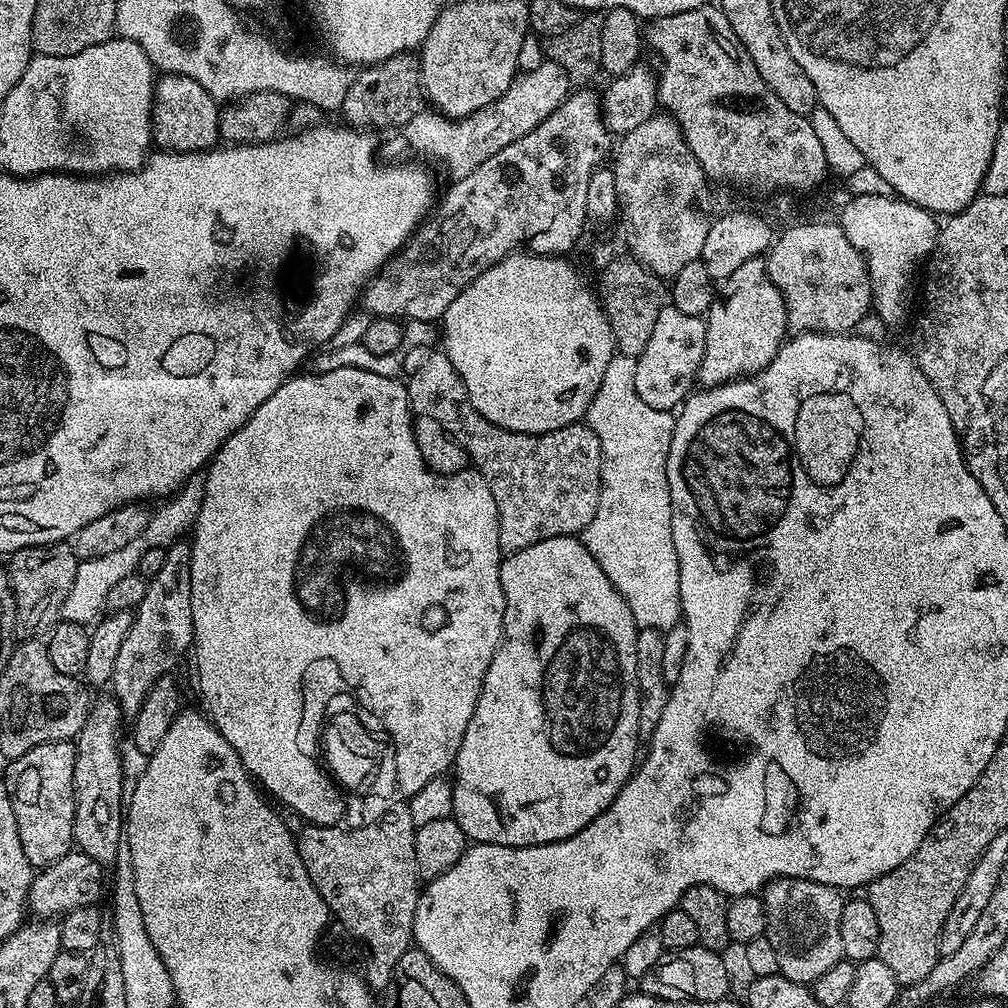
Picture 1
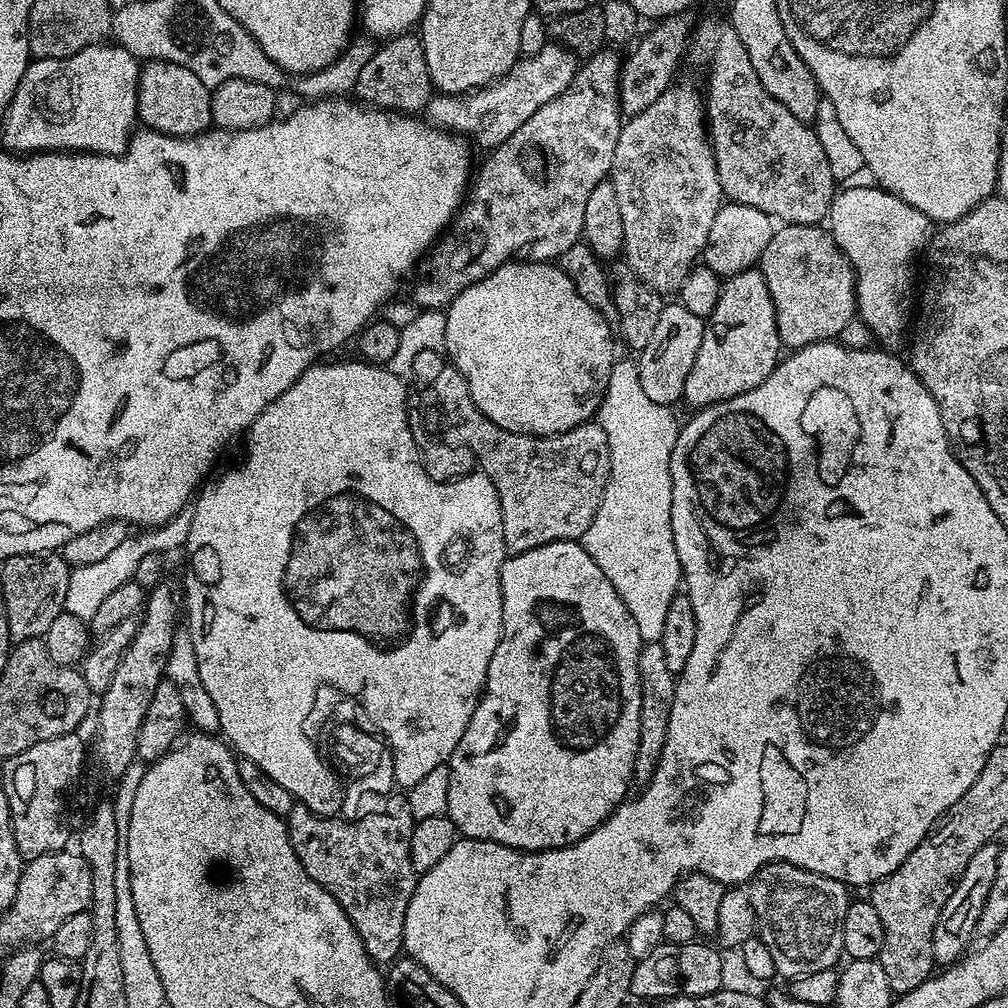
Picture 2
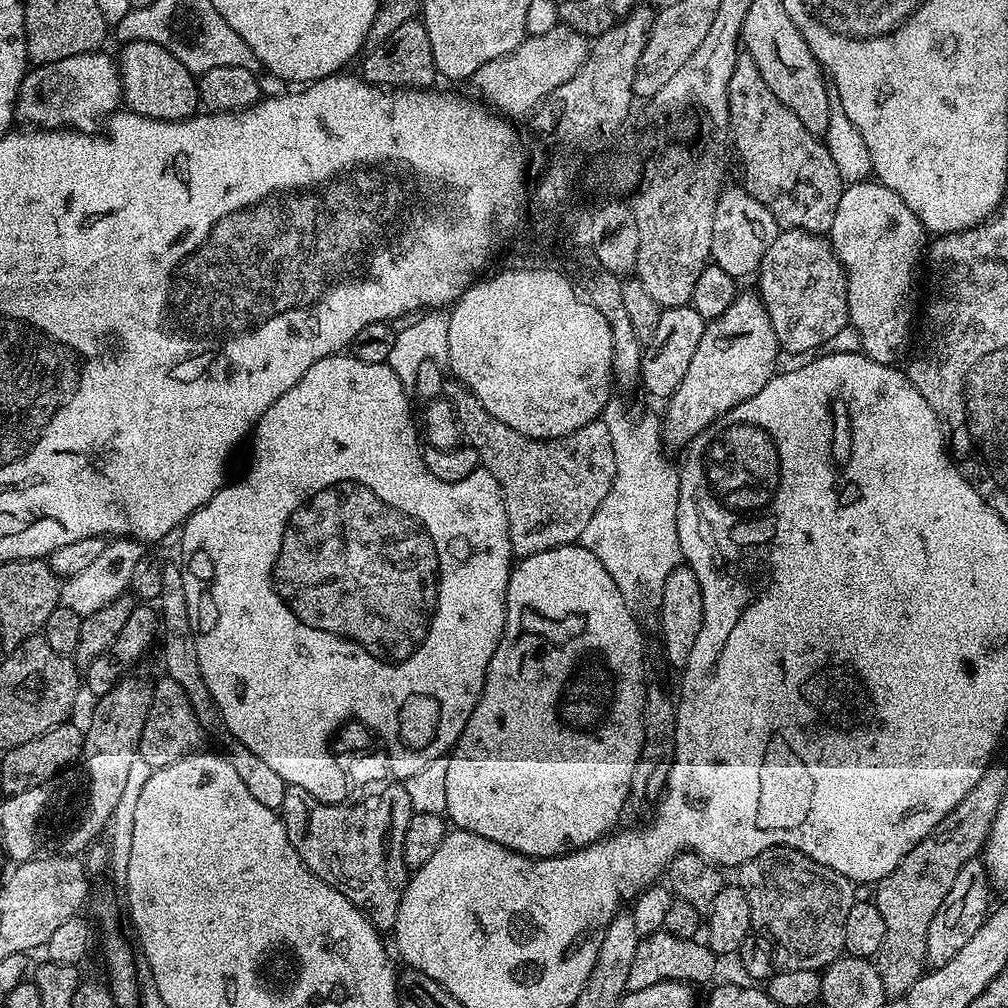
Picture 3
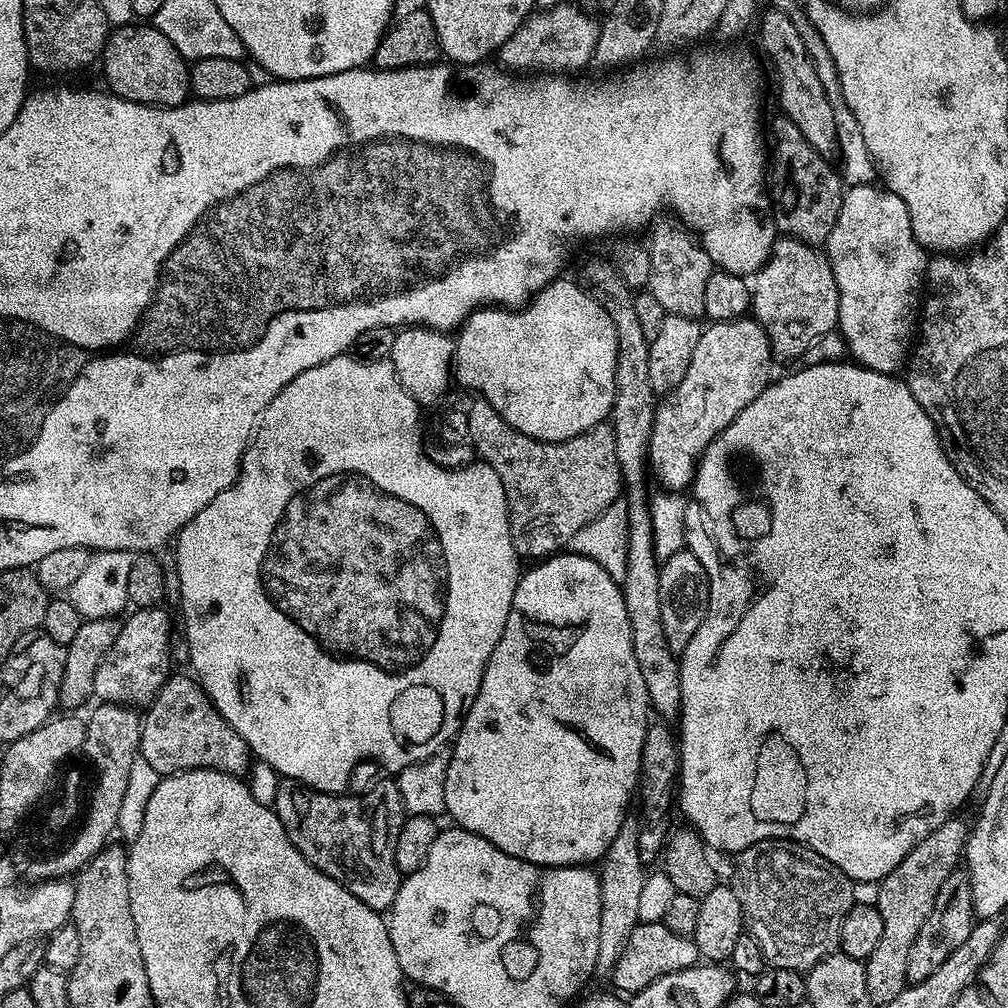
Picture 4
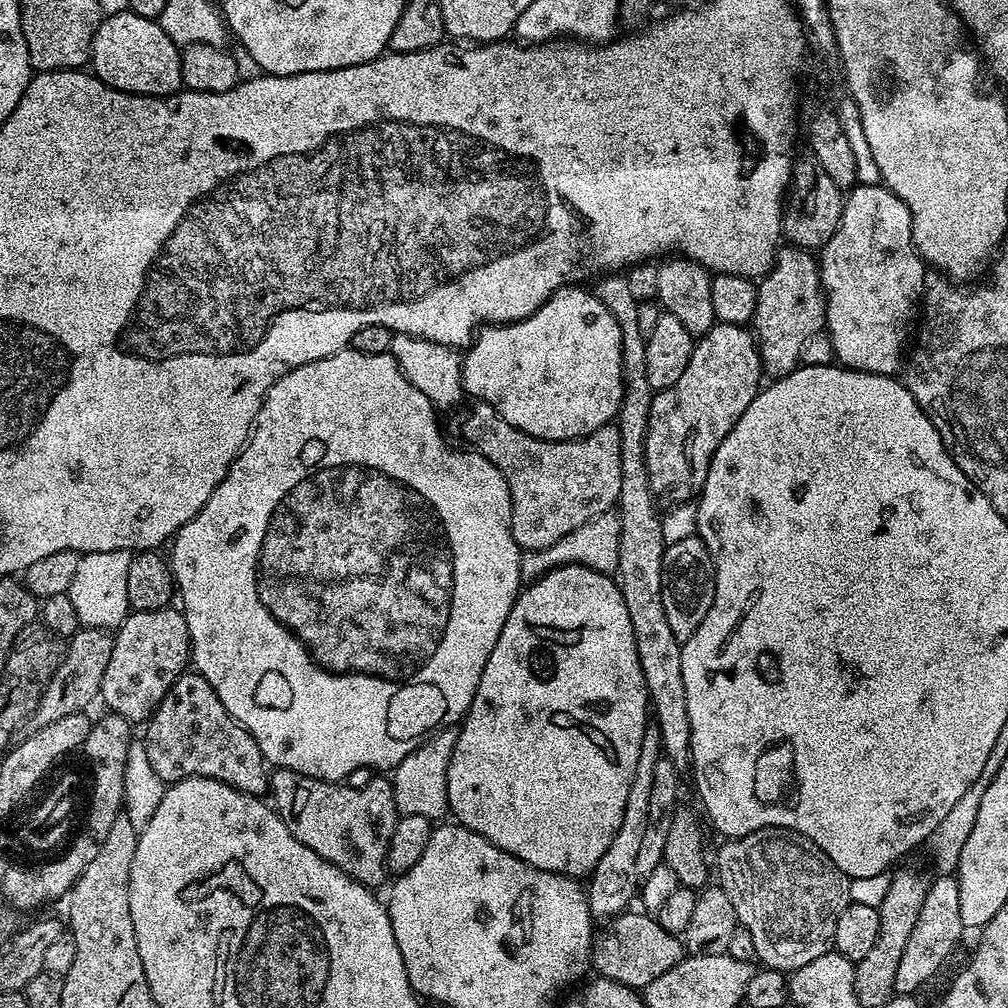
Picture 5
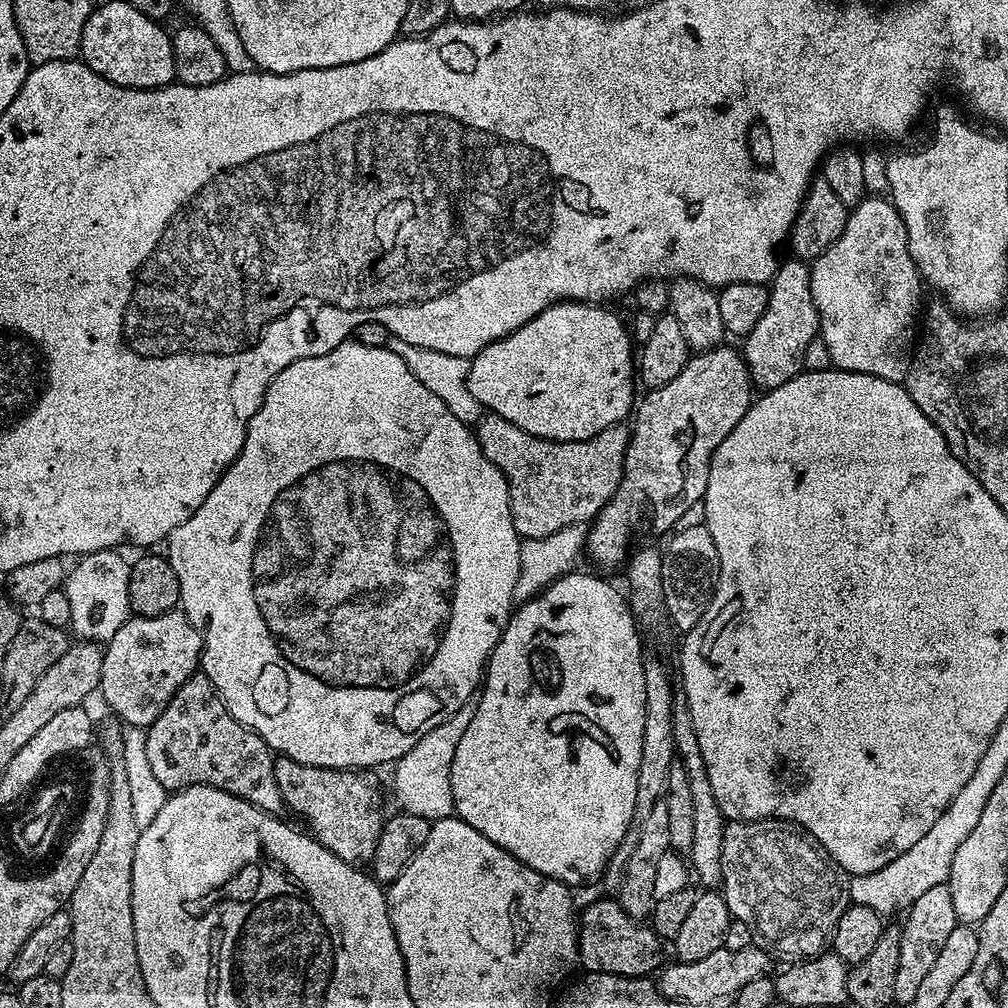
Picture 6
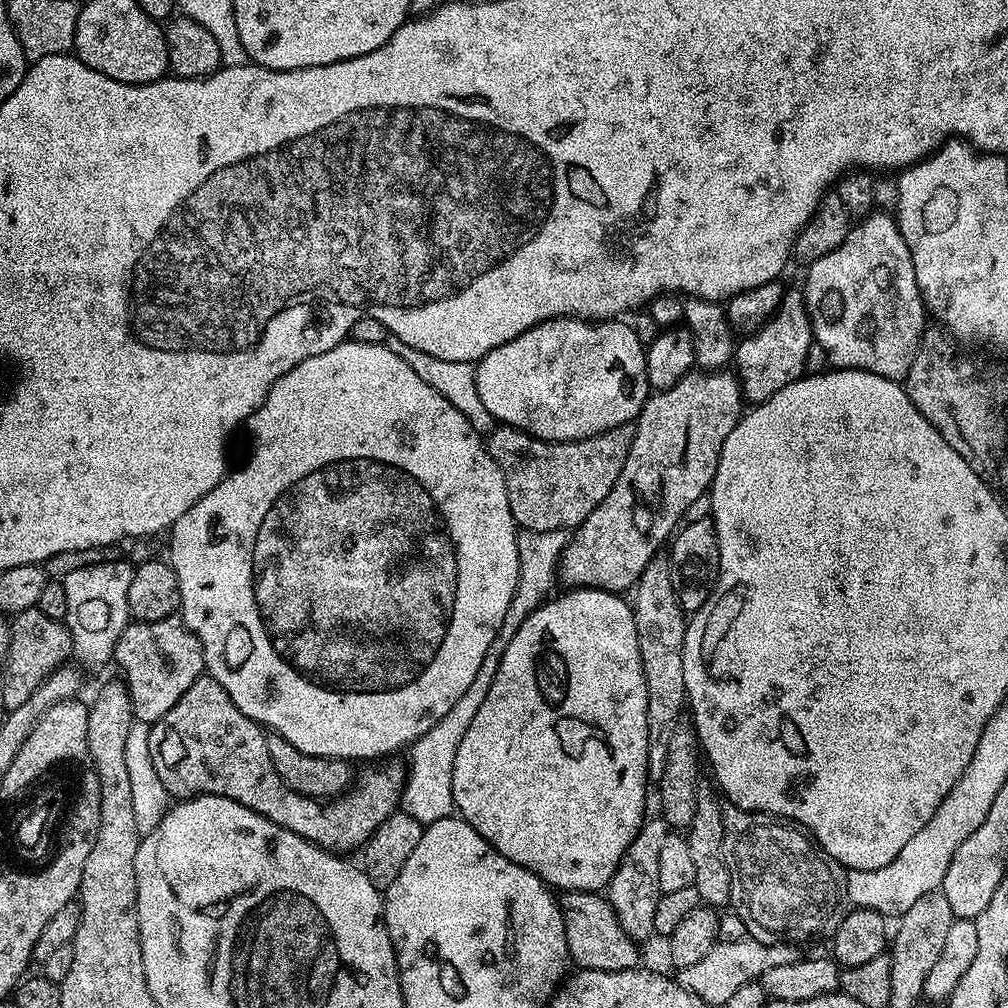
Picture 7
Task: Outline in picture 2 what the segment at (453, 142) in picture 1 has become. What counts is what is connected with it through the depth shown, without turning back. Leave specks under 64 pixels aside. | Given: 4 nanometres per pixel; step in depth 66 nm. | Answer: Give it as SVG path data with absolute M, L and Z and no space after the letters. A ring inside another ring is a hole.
M549 42L533 56L517 60L505 76L493 80L484 88L467 94L433 95L426 109L427 119L437 128L451 130L469 141L477 140L484 150L494 149L506 142L506 138L510 138L510 134L514 134L526 118L542 110L550 98L558 98L558 94L570 86L577 67L577 57L563 44Z

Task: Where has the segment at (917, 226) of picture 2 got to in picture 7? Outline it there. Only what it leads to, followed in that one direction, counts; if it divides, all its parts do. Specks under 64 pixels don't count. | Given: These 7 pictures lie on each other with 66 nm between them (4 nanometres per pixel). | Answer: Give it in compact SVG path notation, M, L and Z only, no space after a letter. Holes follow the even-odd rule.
M873 211L853 223L838 250L830 250L826 258L818 258L818 262L807 265L806 272L808 277L804 280L802 291L812 323L812 334L815 343L826 350L829 365L836 370L857 368L882 378L905 380L926 327L926 309L920 296L918 278L914 274L910 250L895 219L887 212Z

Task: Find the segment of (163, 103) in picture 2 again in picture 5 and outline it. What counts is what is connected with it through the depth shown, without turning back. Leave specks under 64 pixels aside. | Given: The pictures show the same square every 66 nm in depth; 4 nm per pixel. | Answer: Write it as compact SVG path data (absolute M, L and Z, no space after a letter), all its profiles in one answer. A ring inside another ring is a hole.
M113 12L101 19L92 39L91 71L111 88L133 92L135 96L173 96L184 88L181 49L162 26L142 14Z

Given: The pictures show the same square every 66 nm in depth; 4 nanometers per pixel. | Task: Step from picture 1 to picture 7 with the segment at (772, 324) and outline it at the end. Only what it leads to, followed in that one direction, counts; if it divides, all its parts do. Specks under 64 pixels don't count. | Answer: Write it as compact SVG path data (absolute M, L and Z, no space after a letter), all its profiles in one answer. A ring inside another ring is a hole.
M693 370L686 373L678 382L674 382L674 386L670 386L665 392L653 391L649 395L648 401L642 406L640 415L634 421L636 425L634 442L630 446L630 454L626 454L626 466L622 466L622 474L618 474L618 482L614 482L614 490L610 490L610 494L606 494L606 498L602 498L602 502L598 507L569 535L568 545L560 559L559 583L561 585L564 584L569 589L601 588L604 592L614 592L617 594L627 593L627 588L628 591L635 589L636 583L639 582L640 576L646 570L648 563L657 559L659 552L656 551L663 544L665 547L666 541L677 531L681 521L687 517L689 506L694 502L698 502L698 498L705 495L711 489L712 479L716 473L718 458L722 450L722 442L726 442L730 430L734 430L734 426L740 421L740 417L745 411L745 408L746 401L743 392L740 390L739 379L728 370Z

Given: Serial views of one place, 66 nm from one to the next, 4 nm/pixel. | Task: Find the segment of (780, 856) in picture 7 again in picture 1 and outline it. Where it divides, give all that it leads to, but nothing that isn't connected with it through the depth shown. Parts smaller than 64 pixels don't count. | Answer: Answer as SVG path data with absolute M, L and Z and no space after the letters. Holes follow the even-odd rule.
M779 876L762 889L766 910L766 935L778 954L779 975L811 986L830 966L838 963L842 950L842 906L845 897L829 884Z

